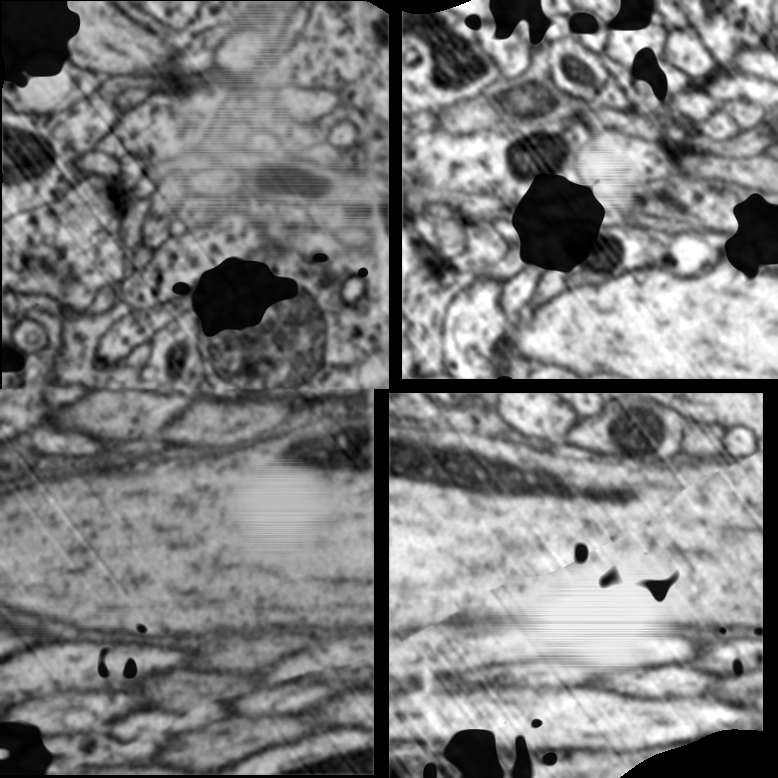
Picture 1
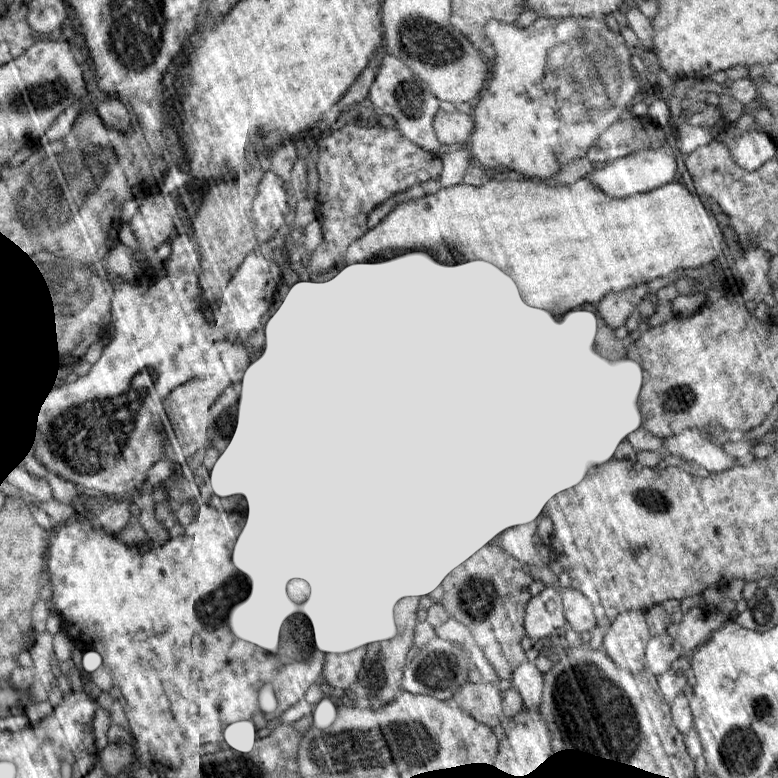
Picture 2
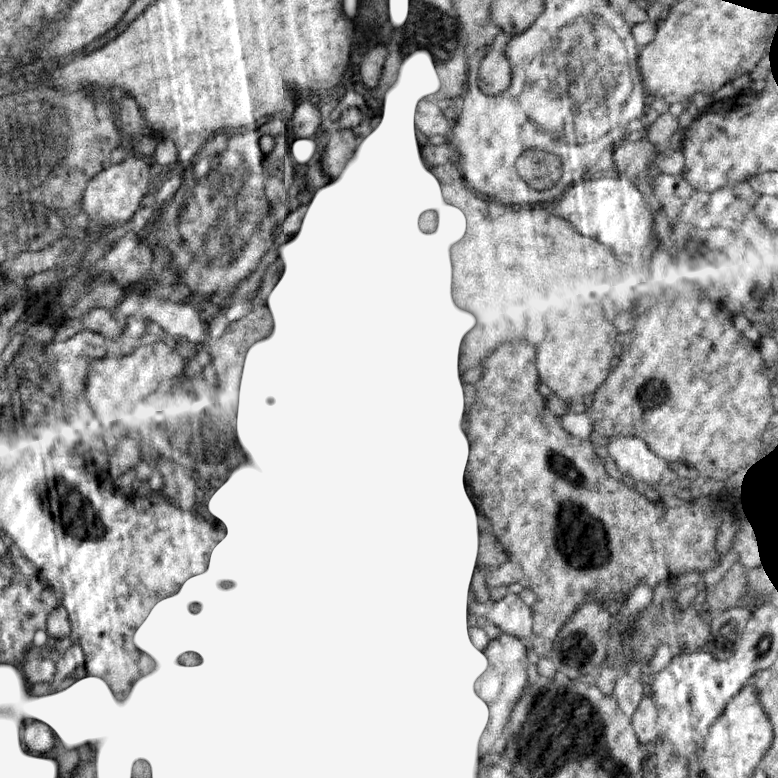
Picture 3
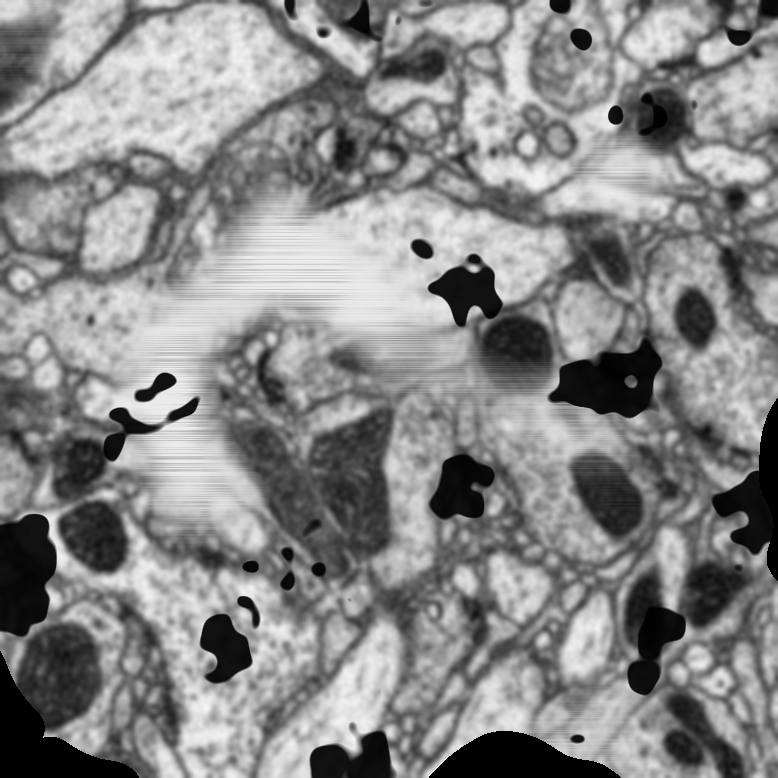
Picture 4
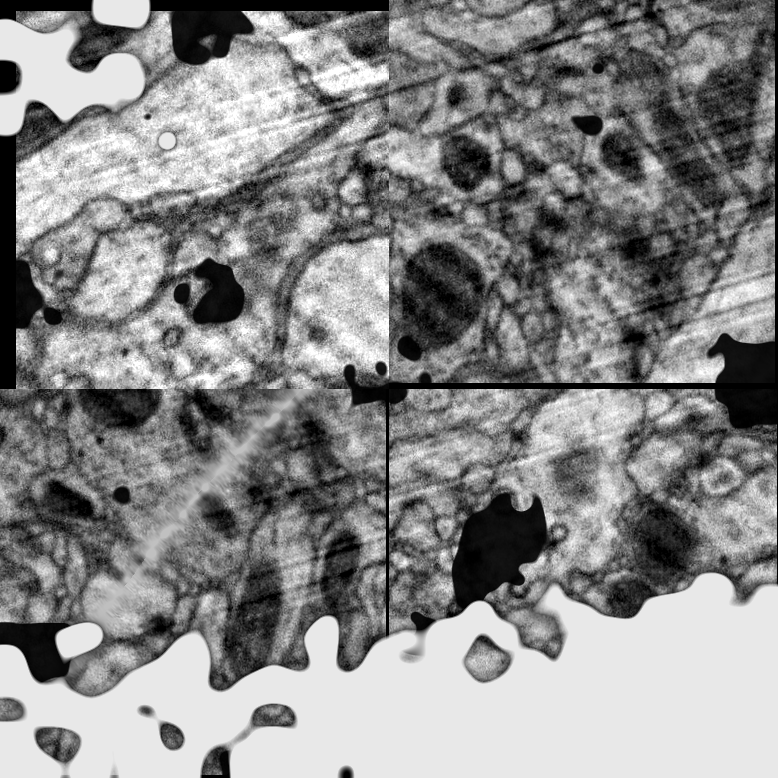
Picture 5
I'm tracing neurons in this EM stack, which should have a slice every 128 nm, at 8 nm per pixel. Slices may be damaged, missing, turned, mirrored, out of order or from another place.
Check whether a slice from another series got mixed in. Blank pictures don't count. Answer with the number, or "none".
1

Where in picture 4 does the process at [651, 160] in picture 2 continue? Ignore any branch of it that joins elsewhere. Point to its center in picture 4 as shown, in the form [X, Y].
[592, 194]

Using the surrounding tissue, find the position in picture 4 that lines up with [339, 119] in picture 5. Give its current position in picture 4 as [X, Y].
[319, 79]

